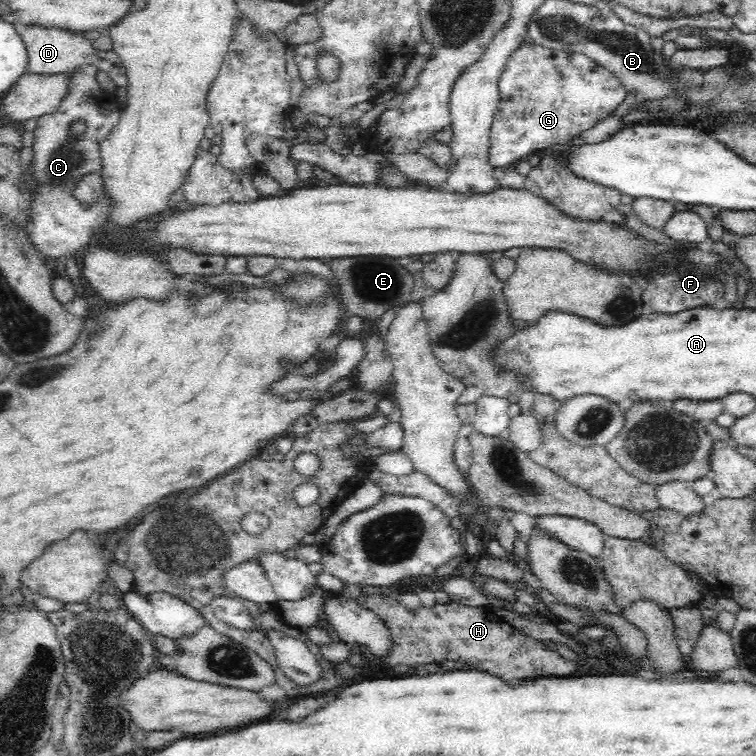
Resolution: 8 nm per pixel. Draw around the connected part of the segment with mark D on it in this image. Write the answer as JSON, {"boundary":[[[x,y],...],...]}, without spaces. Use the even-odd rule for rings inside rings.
{"boundary":[[[40,25],[25,27],[20,38],[26,47],[26,72],[31,75],[59,75],[90,64],[108,73],[116,88],[127,87],[127,72],[120,57],[113,50],[101,50],[81,33],[61,28],[46,28]]]}

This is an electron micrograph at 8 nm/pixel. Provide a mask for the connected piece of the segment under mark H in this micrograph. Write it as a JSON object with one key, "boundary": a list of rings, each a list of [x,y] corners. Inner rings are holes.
{"boundary":[[[380,594],[357,598],[362,608],[369,608],[385,620],[393,638],[390,652],[381,660],[385,666],[414,666],[414,664],[434,664],[442,660],[468,662],[476,670],[494,674],[506,682],[518,680],[568,677],[577,670],[576,665],[544,647],[542,640],[527,636],[492,612],[489,606],[464,606],[459,602],[436,603],[432,608],[420,607],[409,611],[394,598],[382,598]]]}

